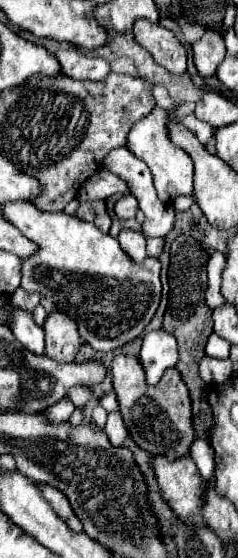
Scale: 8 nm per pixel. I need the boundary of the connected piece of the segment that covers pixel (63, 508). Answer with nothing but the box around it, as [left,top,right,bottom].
[40,485,82,533]

